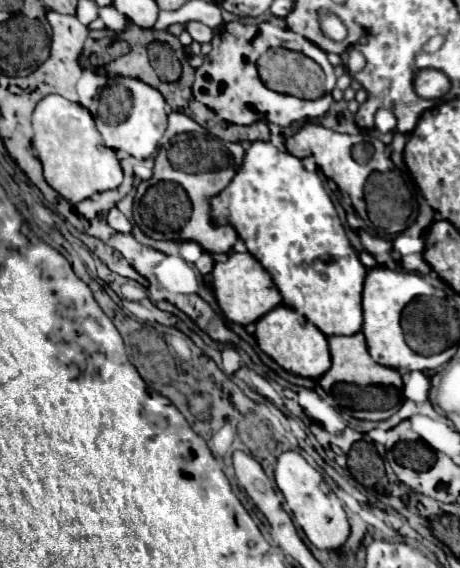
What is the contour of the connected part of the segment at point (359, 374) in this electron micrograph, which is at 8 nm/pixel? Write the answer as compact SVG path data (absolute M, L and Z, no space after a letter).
M357 332L353 336L331 336L329 350L331 350L331 368L319 378L319 384L323 390L329 390L337 382L347 382L347 384L357 384L357 386L387 384L387 386L403 388L401 374L395 368L383 368L381 364L375 364L375 360L371 360L363 332Z

